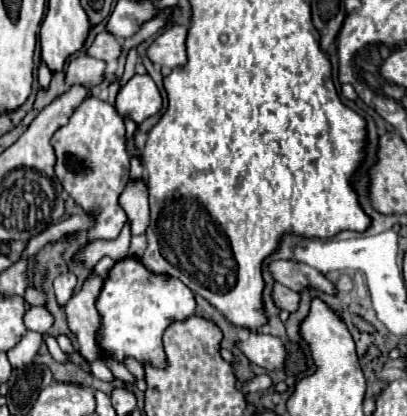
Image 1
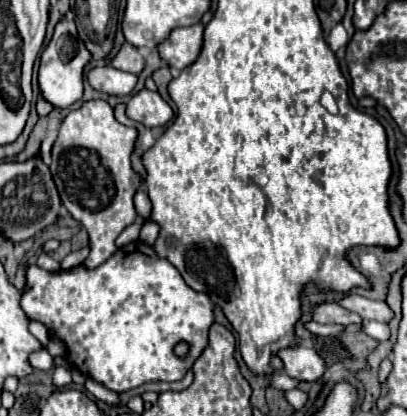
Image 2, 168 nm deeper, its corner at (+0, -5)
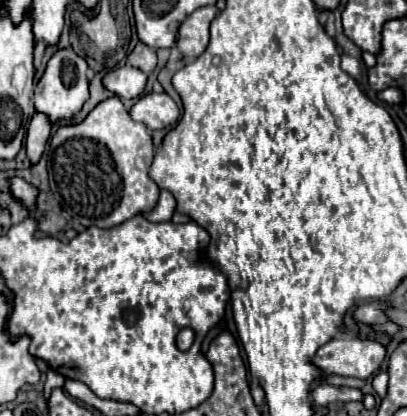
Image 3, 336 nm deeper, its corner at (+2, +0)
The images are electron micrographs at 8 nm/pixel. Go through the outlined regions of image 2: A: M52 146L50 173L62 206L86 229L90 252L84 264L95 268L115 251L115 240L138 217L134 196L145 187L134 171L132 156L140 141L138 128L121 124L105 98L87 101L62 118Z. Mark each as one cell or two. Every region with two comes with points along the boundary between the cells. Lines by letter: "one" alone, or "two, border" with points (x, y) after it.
A: one

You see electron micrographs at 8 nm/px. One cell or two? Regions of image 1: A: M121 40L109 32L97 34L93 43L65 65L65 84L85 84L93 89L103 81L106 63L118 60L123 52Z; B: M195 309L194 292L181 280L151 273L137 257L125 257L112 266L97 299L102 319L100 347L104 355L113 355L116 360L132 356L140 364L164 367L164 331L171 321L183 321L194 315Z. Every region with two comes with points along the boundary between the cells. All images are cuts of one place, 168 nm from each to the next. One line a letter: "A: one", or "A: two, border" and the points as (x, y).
A: two, border (82, 52), (94, 57), (106, 62)
B: one

